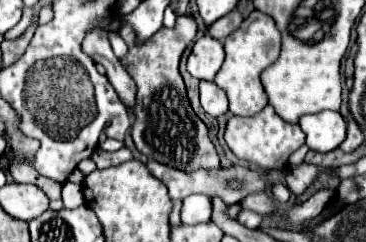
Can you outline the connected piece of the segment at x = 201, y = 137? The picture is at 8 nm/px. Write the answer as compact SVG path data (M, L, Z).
M177 16L175 28L159 28L143 46L135 46L135 34L129 26L121 26L121 38L127 42L129 54L121 60L125 70L137 84L137 104L133 108L135 122L131 126L131 136L137 150L153 160L179 168L179 170L197 170L197 168L219 168L219 156L213 142L209 140L207 126L193 112L183 78L179 74L179 60L187 44L197 34L197 22L193 16Z

